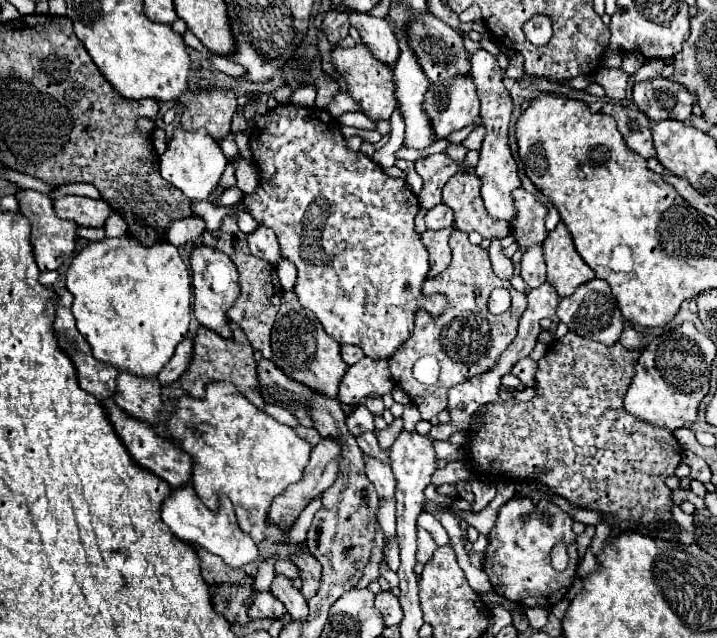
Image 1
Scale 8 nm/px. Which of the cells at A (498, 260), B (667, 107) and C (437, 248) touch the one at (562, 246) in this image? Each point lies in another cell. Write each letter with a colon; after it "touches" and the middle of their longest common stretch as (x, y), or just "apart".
A: apart
B: apart
C: apart

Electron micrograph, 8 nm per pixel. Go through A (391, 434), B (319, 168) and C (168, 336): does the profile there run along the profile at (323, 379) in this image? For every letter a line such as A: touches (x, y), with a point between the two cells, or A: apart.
A: apart
B: touches (316, 318)
C: apart

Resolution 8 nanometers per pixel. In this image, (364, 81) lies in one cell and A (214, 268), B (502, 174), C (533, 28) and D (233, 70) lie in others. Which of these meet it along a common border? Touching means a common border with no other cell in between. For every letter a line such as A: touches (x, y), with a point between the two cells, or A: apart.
A: apart
B: apart
C: apart
D: apart

